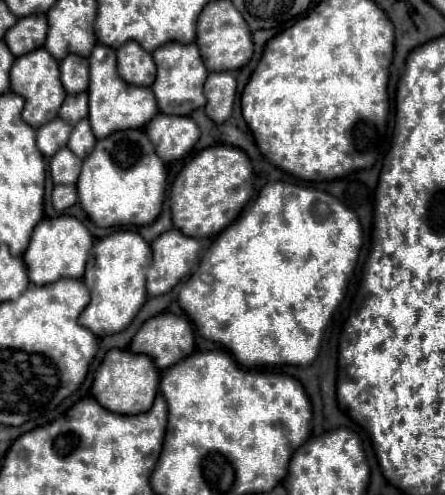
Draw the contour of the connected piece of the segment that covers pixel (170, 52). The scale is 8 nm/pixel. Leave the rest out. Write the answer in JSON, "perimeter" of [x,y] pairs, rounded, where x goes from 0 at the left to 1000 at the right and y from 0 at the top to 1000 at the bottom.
{"perimeter":[[[373,87],[369,95],[355,95],[342,111],[355,135],[342,184],[351,192],[360,224],[369,224],[373,232],[427,232],[436,220],[458,216],[454,176],[467,156],[467,139],[458,135],[458,123],[445,107],[440,87],[422,87],[422,91]]]}

